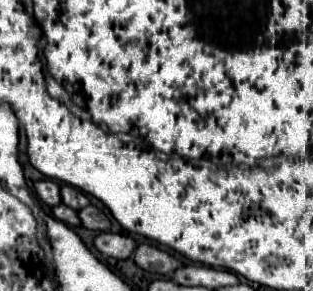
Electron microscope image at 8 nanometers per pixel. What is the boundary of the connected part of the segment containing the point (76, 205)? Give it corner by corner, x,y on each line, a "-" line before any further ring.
63,185
63,187
61,187
61,197
63,197
63,203
65,203
67,207
73,207
73,209
77,209
77,211
89,205
87,195
85,195
83,191
71,187
71,185

